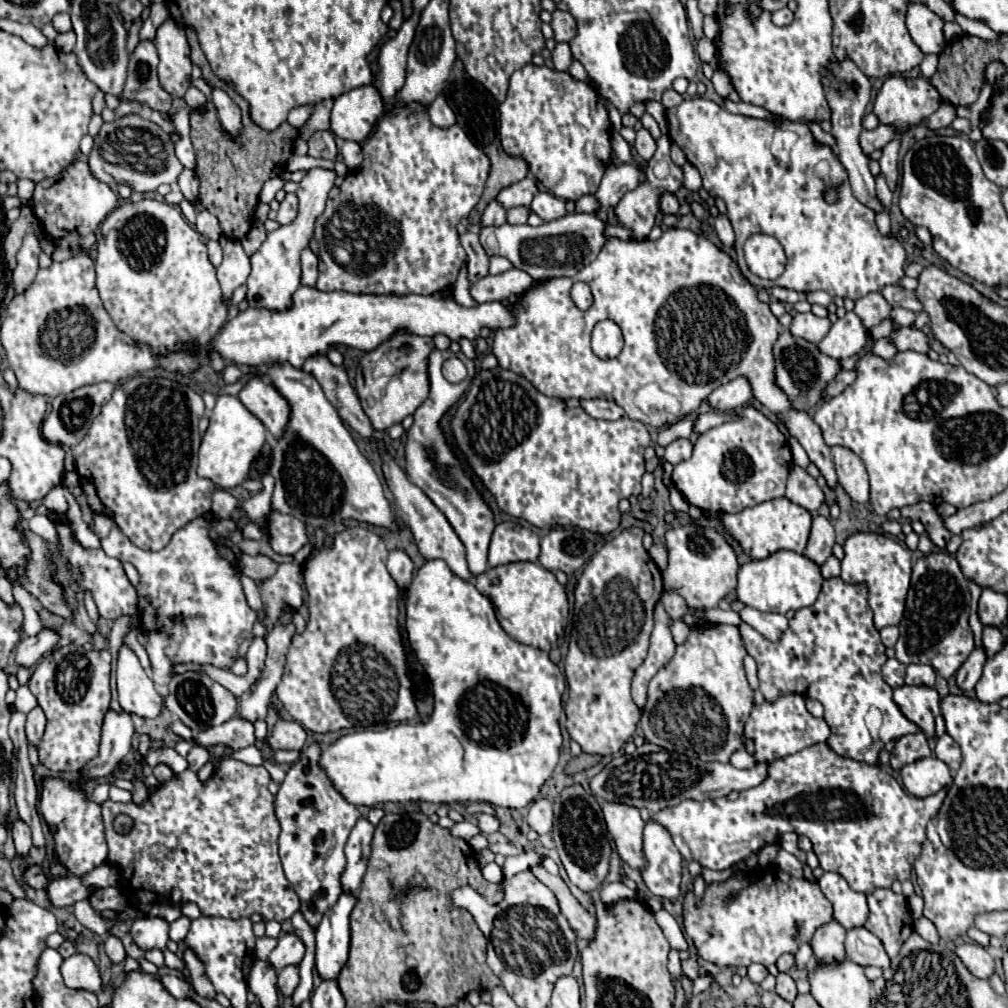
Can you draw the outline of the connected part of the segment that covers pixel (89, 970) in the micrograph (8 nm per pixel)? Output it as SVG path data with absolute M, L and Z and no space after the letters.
M73 954L63 960L61 976L69 988L97 992L101 990L99 968L87 954Z

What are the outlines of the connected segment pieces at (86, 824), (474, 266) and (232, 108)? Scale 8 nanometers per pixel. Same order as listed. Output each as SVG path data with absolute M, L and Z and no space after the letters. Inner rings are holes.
M53 776L41 778L39 812L53 834L55 852L59 860L71 874L83 876L107 862L107 842L101 820L101 806L91 802L79 784Z
M465 232L461 236L461 244L467 252L469 260L469 282L477 282L489 274L489 256L479 242L479 236L473 232Z
M219 88L211 90L211 102L213 102L215 110L217 110L221 126L229 134L237 136L241 132L241 110L235 106L235 102L227 96L227 92L223 92Z

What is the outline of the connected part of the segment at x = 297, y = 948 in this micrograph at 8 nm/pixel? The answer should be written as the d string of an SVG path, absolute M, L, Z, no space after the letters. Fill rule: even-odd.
M285 934L283 938L279 938L275 950L271 952L269 964L275 970L283 970L289 964L299 966L301 964L301 958L303 958L303 952L305 952L303 942L295 934Z

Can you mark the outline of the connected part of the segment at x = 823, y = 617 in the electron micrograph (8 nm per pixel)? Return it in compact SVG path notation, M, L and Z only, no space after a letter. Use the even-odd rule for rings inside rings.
M827 578L823 582L821 594L815 600L815 604L795 612L795 616L789 620L787 630L783 632L783 638L779 638L779 642L771 642L763 638L757 630L753 630L745 622L739 624L739 634L743 638L745 650L757 662L759 690L767 702L775 702L775 698L783 694L799 694L803 698L819 700L825 708L825 722L829 724L829 730L831 730L831 736L827 738L827 746L831 746L831 750L835 750L837 754L845 758L855 758L855 760L877 766L879 752L889 740L919 732L919 728L903 716L899 706L893 702L893 690L881 678L881 664L887 662L887 656L885 656L885 646L879 640L879 630L873 626L873 612L867 604L867 592L869 592L867 584L863 582L849 584L849 582L843 582L841 578ZM871 708L877 708L883 714L877 736L871 736L865 724L865 716Z

